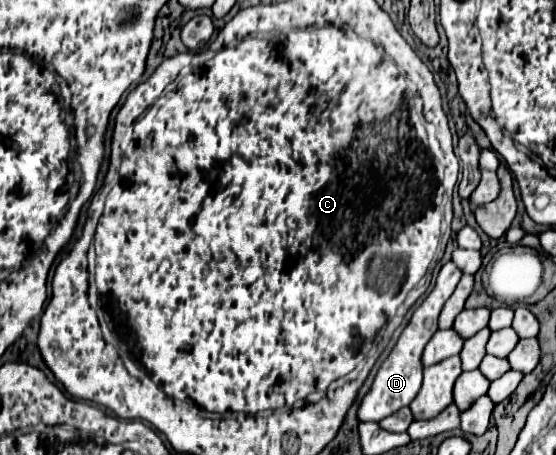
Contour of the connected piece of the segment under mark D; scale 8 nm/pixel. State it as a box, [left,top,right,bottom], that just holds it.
[358,262,462,422]

